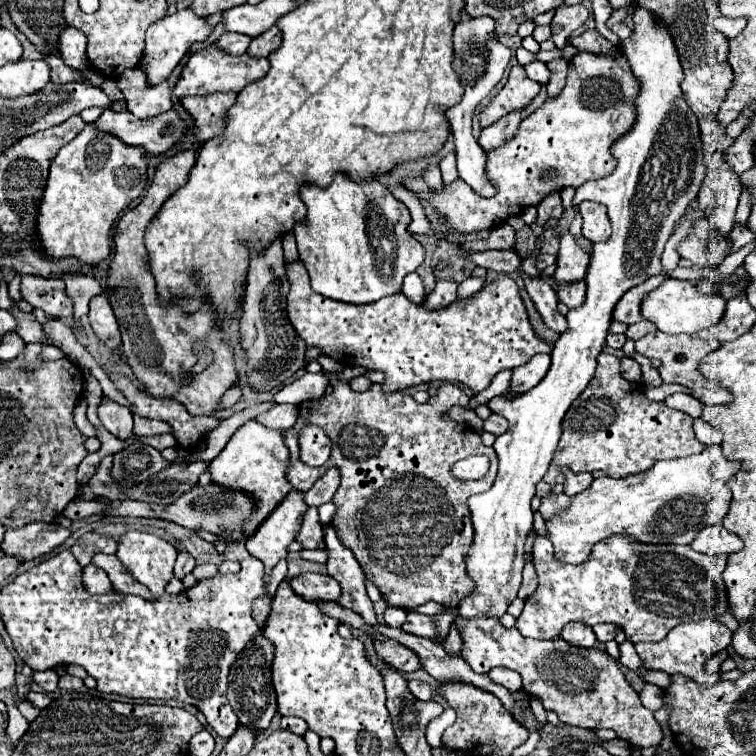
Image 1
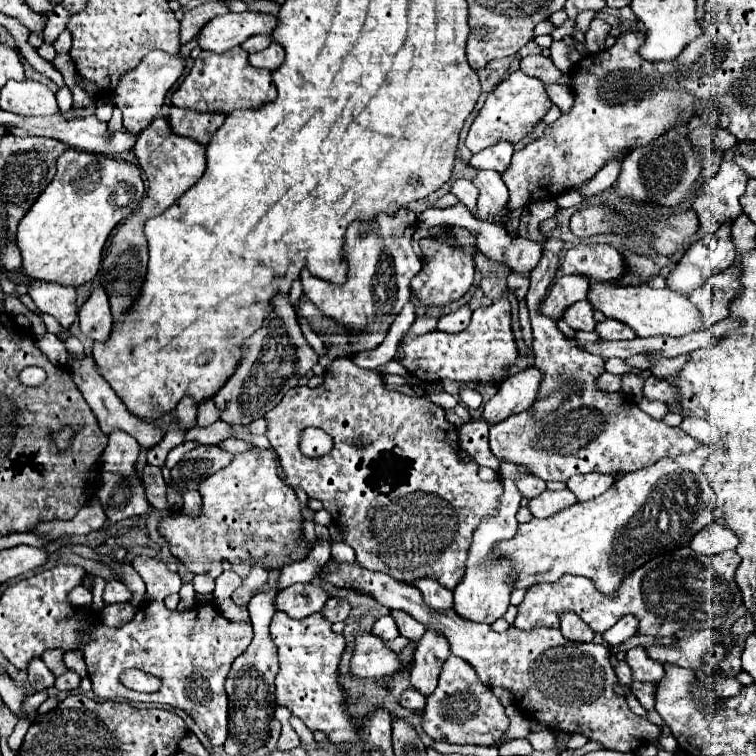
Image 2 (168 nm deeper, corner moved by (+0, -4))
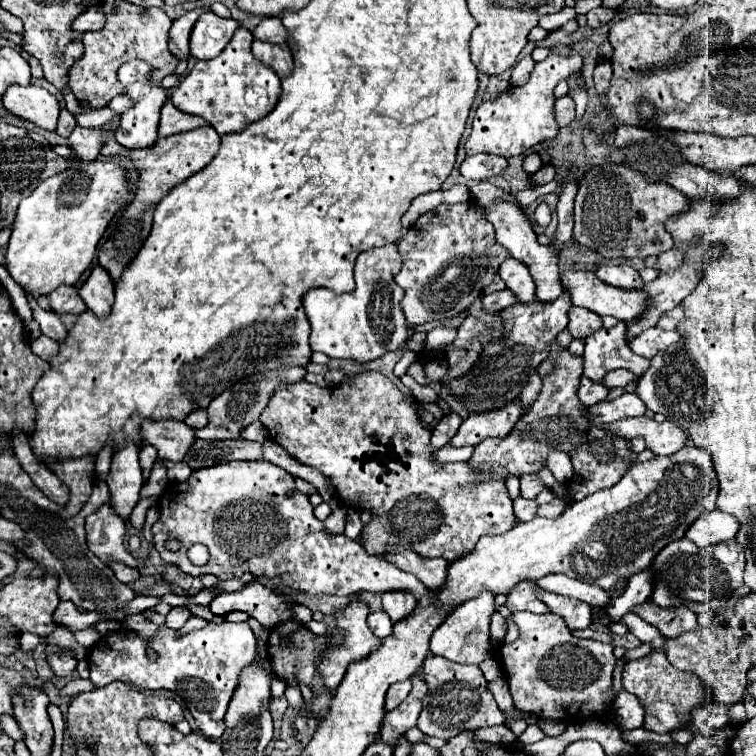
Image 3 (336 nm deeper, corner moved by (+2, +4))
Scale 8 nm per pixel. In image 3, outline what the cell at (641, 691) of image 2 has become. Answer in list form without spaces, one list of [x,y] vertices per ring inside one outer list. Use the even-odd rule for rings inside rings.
[[[651,651],[647,657],[639,661],[629,661],[623,667],[623,685],[629,693],[637,695],[645,709],[643,727],[655,733],[669,733],[673,729],[681,729],[685,721],[689,721],[689,713],[711,697],[705,685],[691,673],[677,671],[665,657],[663,651]]]

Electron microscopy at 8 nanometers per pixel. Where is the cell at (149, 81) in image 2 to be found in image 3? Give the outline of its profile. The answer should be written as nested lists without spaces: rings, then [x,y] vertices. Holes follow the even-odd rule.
[[[127,61],[121,65],[117,71],[117,77],[121,85],[125,87],[125,95],[131,99],[131,107],[121,115],[121,127],[119,135],[115,135],[117,143],[129,149],[141,149],[141,147],[151,147],[157,141],[157,125],[159,125],[159,111],[163,103],[169,97],[169,91],[163,89],[159,83],[153,85],[153,69],[147,61]]]

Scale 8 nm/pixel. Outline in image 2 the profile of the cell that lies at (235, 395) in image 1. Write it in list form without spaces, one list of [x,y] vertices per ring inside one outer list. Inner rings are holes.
[[[205,401],[203,405],[197,407],[197,425],[207,427],[219,419],[219,411],[215,409],[213,401]]]

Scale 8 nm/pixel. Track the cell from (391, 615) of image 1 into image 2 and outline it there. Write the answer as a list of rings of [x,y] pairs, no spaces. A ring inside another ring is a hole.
[[[389,615],[377,619],[375,625],[373,625],[373,629],[371,629],[371,633],[377,635],[377,637],[381,637],[381,639],[395,639],[395,637],[399,637],[397,625],[395,625],[395,621]]]

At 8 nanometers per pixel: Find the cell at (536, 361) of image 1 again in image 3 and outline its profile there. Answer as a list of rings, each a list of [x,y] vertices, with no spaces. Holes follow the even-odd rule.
[[[519,399],[509,401],[509,405],[493,409],[489,413],[473,413],[461,423],[457,435],[449,443],[453,447],[463,447],[463,445],[477,445],[487,437],[505,437],[505,433],[513,429],[521,413],[523,405]]]

